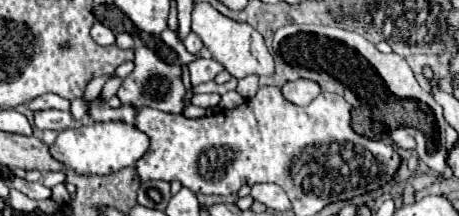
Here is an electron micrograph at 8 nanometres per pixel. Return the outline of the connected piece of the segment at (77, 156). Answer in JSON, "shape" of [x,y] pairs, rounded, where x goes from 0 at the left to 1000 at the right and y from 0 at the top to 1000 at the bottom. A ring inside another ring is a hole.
{"shape":[[[242,556],[242,565],[203,565],[203,574],[172,574],[159,593],[137,602],[120,667],[107,676],[111,722],[129,750],[137,750],[146,778],[163,787],[168,806],[246,806],[255,787],[268,787],[277,769],[290,769],[325,685],[325,630],[312,620],[303,593]]]}

